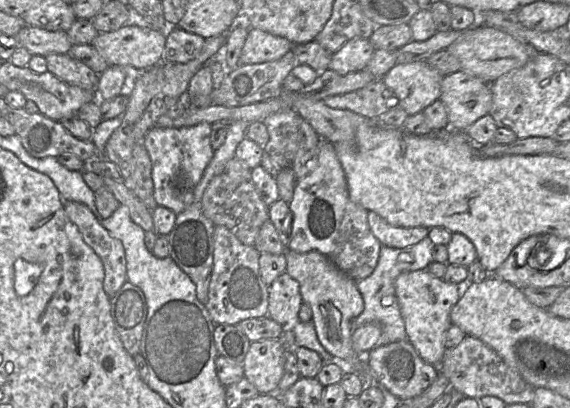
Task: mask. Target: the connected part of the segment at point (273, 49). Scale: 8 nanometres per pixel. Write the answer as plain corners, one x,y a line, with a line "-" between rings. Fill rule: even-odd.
250,28
240,54
240,65
261,64
280,59
294,47
283,37

